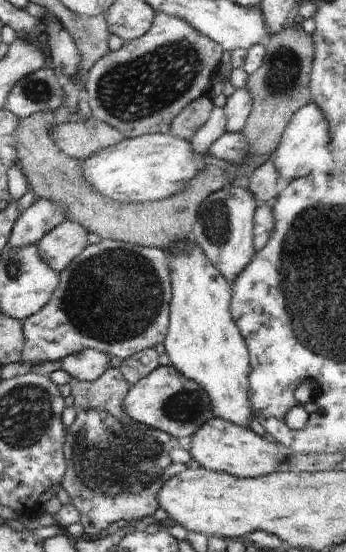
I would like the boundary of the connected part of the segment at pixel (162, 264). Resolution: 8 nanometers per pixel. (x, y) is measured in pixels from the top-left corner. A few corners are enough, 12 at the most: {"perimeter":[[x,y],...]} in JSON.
{"perimeter":[[103,239],[20,320],[20,363],[164,342],[169,255]]}

